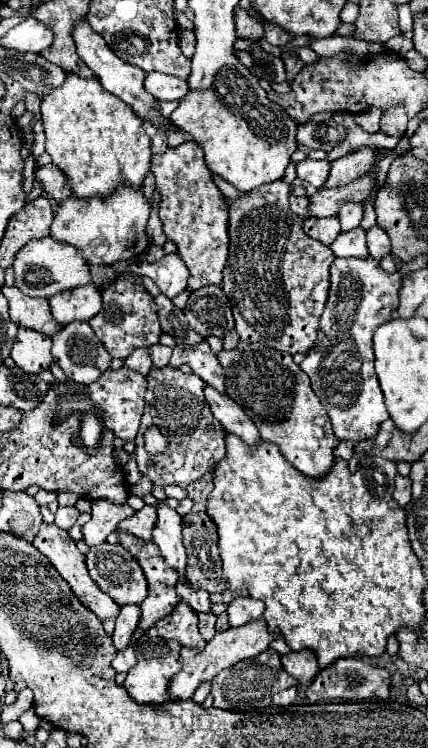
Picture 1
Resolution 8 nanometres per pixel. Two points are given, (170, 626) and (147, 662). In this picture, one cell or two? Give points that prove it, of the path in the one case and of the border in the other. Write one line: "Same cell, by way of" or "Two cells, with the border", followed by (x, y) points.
Two cells, with the border (147, 637), (153, 639), (176, 641), (179, 642), (179, 645), (182, 648)

